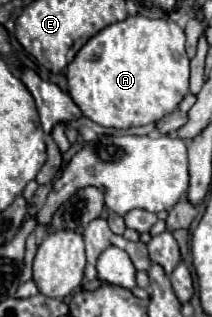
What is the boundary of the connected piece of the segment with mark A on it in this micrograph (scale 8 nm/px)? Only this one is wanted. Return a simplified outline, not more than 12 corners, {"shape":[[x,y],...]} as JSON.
{"shape":[[129,16],[67,66],[99,126],[145,126],[189,92],[185,34]]}

